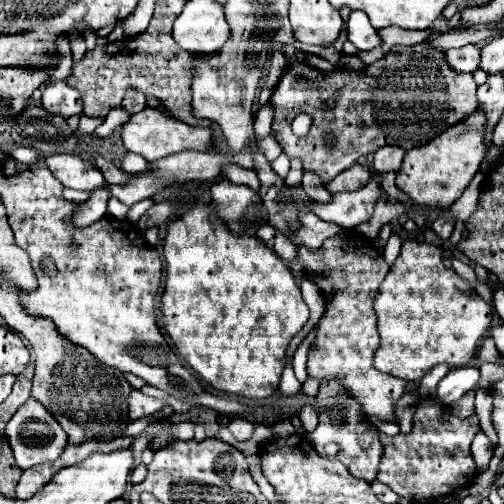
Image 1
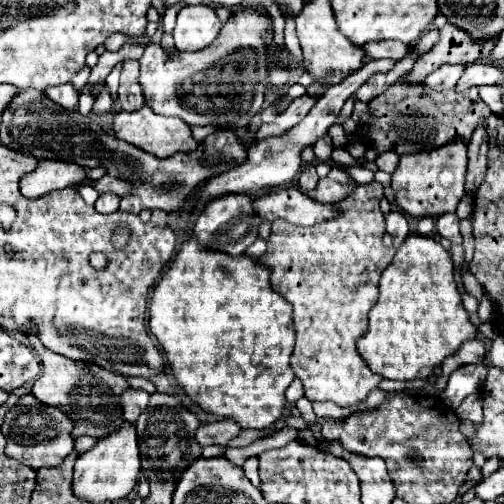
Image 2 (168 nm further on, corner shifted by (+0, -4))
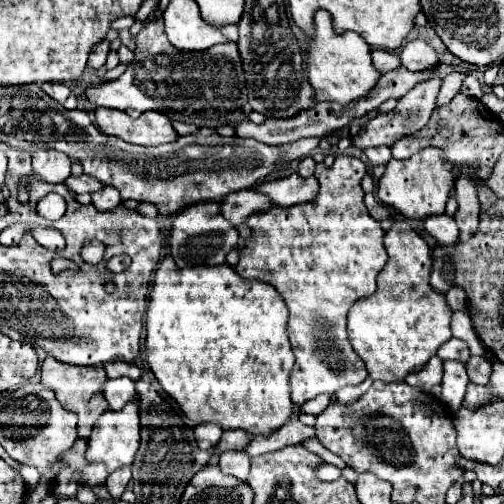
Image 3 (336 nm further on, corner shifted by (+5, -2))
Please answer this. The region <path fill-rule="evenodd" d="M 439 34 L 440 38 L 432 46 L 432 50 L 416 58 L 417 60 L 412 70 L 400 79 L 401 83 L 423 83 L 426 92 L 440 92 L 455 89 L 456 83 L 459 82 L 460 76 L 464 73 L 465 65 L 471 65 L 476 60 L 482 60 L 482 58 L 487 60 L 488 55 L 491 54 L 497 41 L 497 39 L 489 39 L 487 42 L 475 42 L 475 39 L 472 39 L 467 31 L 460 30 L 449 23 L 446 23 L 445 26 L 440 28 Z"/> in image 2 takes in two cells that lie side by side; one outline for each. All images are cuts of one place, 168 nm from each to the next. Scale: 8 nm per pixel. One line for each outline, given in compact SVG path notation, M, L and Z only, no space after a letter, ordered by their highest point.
M449 23L440 28L439 34L432 50L416 58L412 70L400 79L401 83L421 84L429 74L445 64L471 65L482 58L487 60L497 41L475 42L467 31Z
M445 64L441 66L439 70L435 70L435 72L425 78L423 82L424 90L426 90L426 92L440 92L455 89L456 83L459 82L464 70L465 65Z

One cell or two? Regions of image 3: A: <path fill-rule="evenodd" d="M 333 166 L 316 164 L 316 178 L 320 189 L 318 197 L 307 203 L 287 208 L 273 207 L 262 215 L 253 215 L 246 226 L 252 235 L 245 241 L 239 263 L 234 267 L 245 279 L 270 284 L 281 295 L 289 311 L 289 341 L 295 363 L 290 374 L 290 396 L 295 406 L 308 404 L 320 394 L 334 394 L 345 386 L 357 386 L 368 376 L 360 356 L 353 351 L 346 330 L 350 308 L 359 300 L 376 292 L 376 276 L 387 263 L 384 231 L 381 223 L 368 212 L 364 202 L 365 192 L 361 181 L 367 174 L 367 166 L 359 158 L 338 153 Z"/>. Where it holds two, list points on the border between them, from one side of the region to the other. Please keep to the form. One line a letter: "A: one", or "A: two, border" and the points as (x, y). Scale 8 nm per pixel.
A: one

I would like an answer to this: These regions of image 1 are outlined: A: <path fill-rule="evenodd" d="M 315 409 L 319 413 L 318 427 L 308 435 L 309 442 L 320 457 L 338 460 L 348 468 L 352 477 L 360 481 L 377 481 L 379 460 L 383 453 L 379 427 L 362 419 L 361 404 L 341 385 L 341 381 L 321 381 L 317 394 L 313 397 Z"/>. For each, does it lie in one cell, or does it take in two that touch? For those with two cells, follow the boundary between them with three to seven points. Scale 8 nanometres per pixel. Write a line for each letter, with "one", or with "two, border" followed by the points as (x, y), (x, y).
A: one

